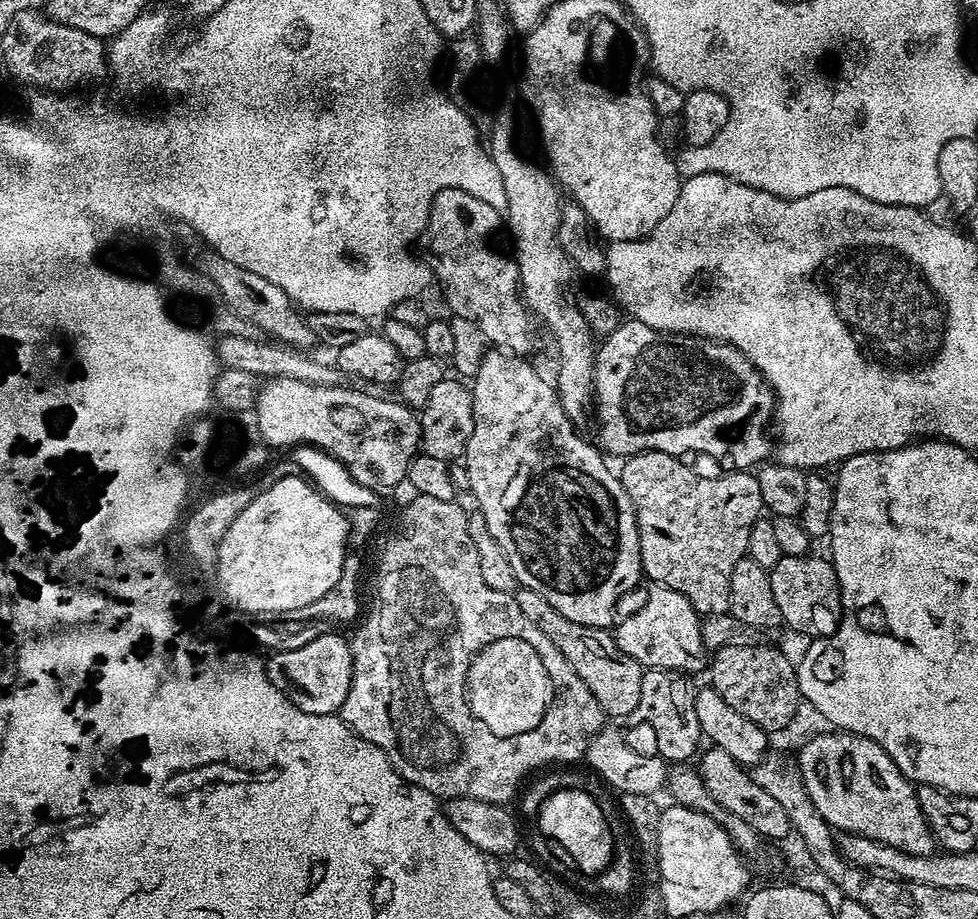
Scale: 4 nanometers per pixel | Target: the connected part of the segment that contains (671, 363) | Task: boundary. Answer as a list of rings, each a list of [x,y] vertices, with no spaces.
[[[628,318],[607,333],[596,349],[595,439],[605,453],[613,452],[619,458],[640,452],[665,452],[678,457],[683,457],[684,452],[705,452],[716,460],[728,456],[733,469],[748,470],[773,455],[774,440],[768,437],[768,428],[770,432],[775,410],[776,395],[754,362],[742,350],[718,340],[685,336],[682,332],[659,332]]]

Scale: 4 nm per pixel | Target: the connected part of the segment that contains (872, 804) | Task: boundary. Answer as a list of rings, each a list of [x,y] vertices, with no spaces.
[[[843,730],[827,731],[810,737],[798,755],[800,773],[814,810],[834,830],[874,839],[906,854],[935,853],[938,845],[916,797],[917,785],[894,766],[890,754],[865,736]]]

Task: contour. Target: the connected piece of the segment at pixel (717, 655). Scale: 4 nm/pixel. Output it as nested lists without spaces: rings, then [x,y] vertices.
[[[737,642],[717,648],[710,656],[710,672],[711,668],[711,687],[723,698],[726,706],[734,706],[742,718],[750,718],[750,722],[769,734],[786,727],[802,705],[794,660],[768,644]]]

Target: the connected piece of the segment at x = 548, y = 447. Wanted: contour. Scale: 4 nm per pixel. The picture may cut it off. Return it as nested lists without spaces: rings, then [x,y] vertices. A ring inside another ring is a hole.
[[[489,350],[482,358],[482,366],[478,366],[478,374],[471,381],[472,401],[474,402],[474,430],[470,430],[470,442],[462,457],[462,465],[469,475],[467,491],[476,499],[475,507],[486,518],[486,526],[490,534],[506,550],[506,558],[510,558],[510,566],[514,566],[514,574],[519,587],[538,590],[558,614],[570,618],[570,622],[582,622],[582,626],[594,626],[605,630],[613,627],[616,616],[616,603],[642,580],[640,567],[640,535],[636,525],[636,507],[630,502],[630,494],[626,494],[624,484],[615,471],[608,469],[605,453],[591,439],[583,440],[579,436],[577,425],[562,410],[560,394],[556,391],[551,379],[543,380],[540,372],[532,364],[524,361],[525,357],[507,350]]]

